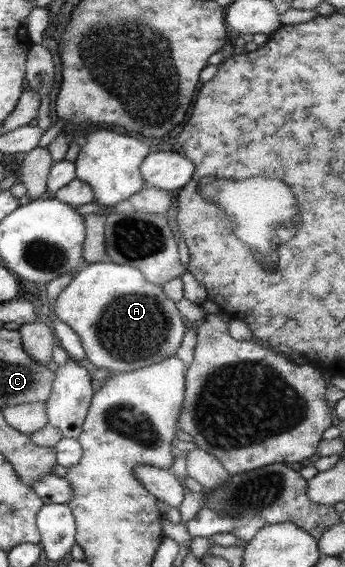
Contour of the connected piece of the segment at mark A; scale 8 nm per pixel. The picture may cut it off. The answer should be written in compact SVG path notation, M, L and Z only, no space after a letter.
M112 261L96 262L77 272L74 279L55 297L54 314L79 336L86 358L96 367L113 372L139 370L174 356L189 329L176 303L164 293L162 285L150 283L135 267Z

